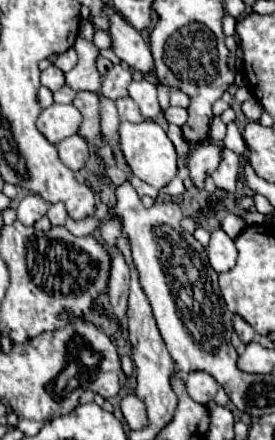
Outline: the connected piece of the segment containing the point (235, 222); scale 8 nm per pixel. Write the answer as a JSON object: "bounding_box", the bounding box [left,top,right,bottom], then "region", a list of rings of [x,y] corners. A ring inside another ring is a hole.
{"bounding_box":[221,213,247,239],"region":[[[227,213],[227,217],[225,217],[223,223],[221,223],[221,229],[223,229],[225,233],[229,233],[231,239],[235,239],[245,227],[247,227],[245,219],[239,217],[239,215],[235,215],[235,213]]]}

